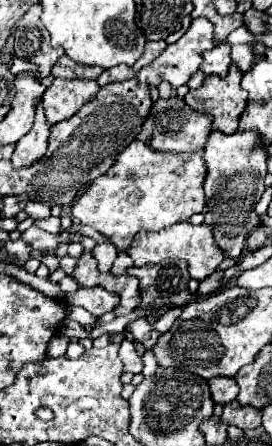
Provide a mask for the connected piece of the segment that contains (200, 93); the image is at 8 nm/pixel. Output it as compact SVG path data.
M230 65L230 73L226 77L204 77L202 85L194 91L188 91L184 97L186 103L200 111L214 115L214 129L232 135L238 129L240 113L244 113L244 105L248 105L248 91L240 87L242 75L238 65Z

